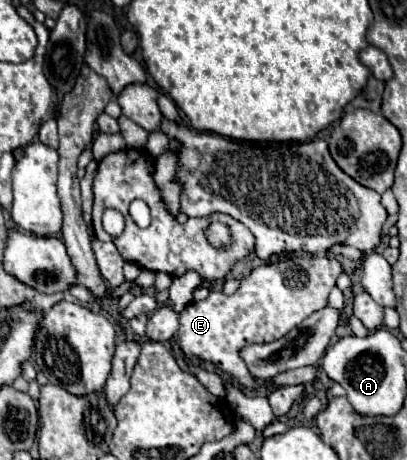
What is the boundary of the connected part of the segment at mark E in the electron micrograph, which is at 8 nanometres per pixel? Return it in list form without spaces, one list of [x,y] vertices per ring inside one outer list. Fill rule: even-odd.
[[[311,256],[311,258],[289,258],[277,264],[263,264],[255,268],[249,276],[245,276],[237,288],[235,294],[227,296],[223,292],[211,292],[205,300],[189,304],[179,314],[179,330],[177,330],[177,344],[189,358],[201,358],[205,362],[211,362],[215,368],[219,368],[223,374],[233,378],[237,386],[243,386],[247,390],[267,390],[265,384],[259,384],[239,358],[239,348],[251,342],[269,342],[285,336],[291,328],[301,324],[311,312],[323,308],[327,304],[329,290],[335,286],[337,276],[343,272],[343,266],[335,258],[327,256]]]

